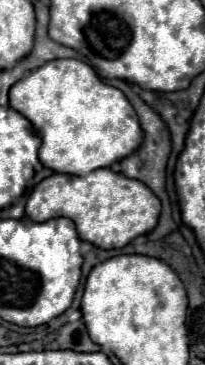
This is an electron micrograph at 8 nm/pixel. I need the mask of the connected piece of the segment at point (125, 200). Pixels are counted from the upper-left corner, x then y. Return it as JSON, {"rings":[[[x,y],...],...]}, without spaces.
{"rings":[[[97,169],[87,177],[55,173],[43,179],[29,195],[25,213],[37,223],[49,221],[51,217],[69,217],[75,221],[77,233],[83,241],[101,249],[121,249],[157,225],[161,203],[141,181],[127,179],[111,169]]]}

